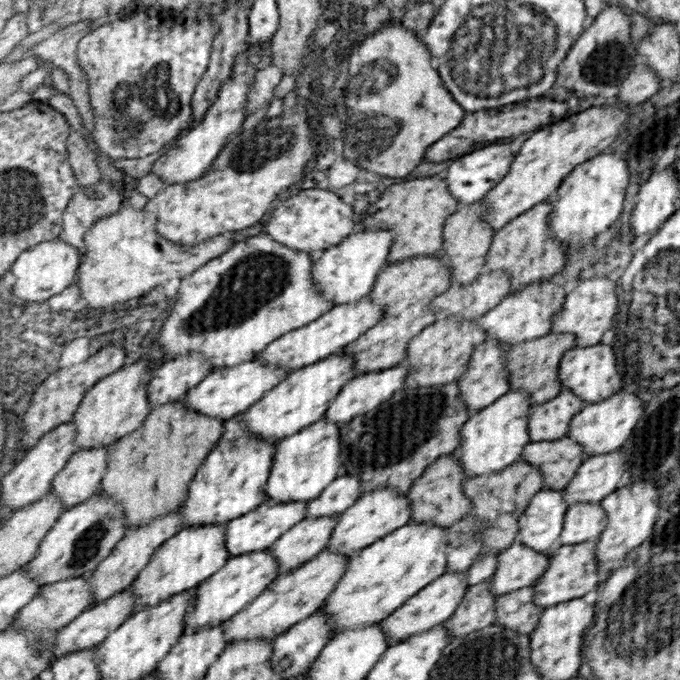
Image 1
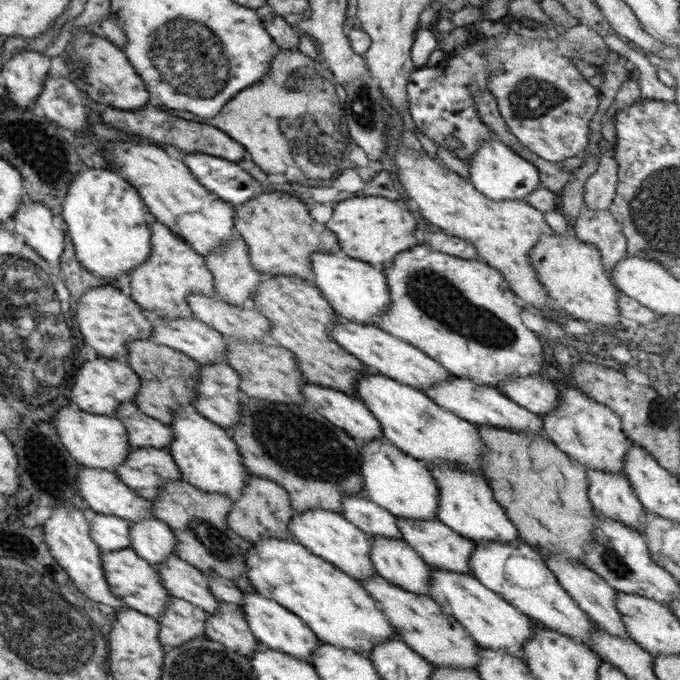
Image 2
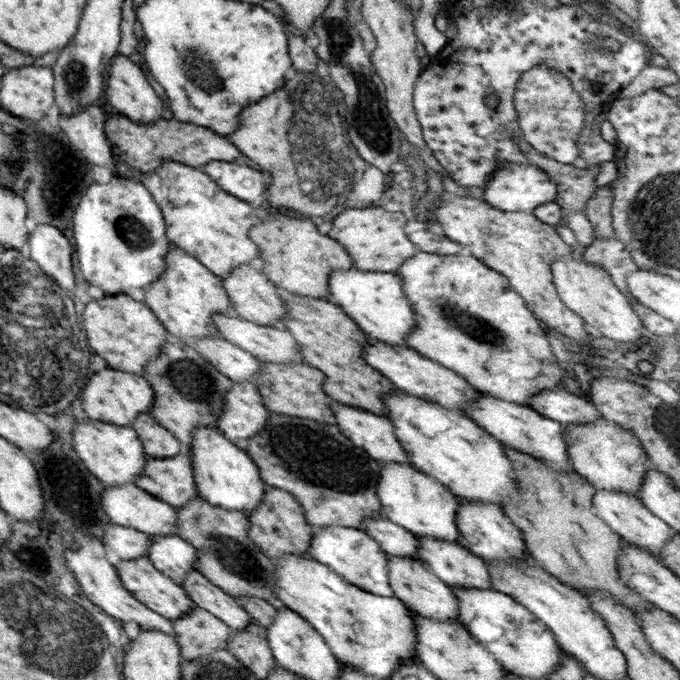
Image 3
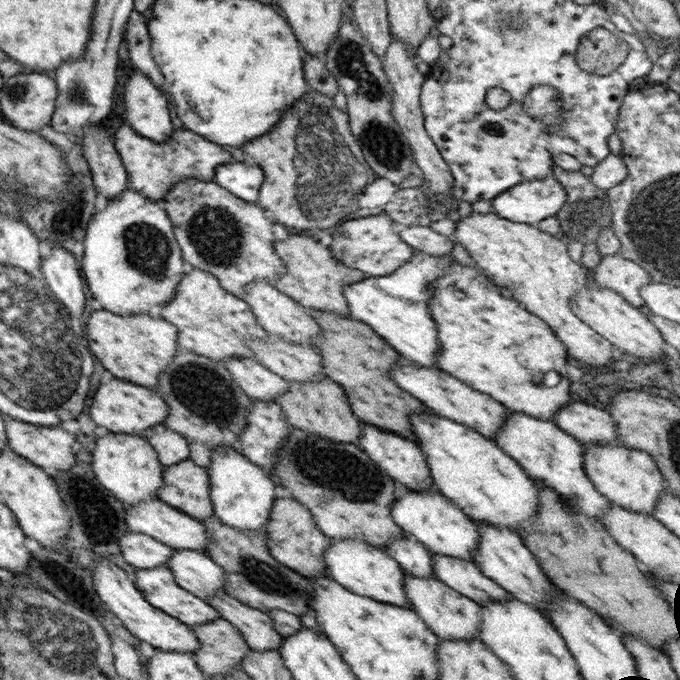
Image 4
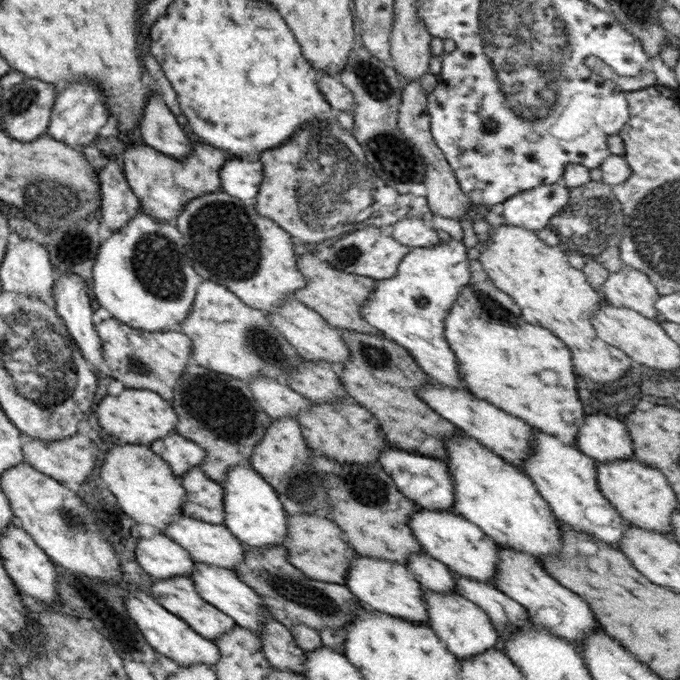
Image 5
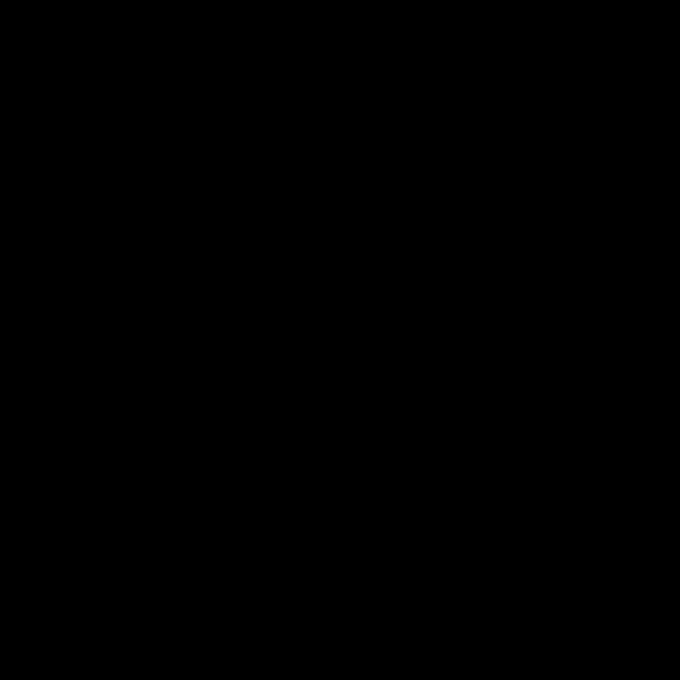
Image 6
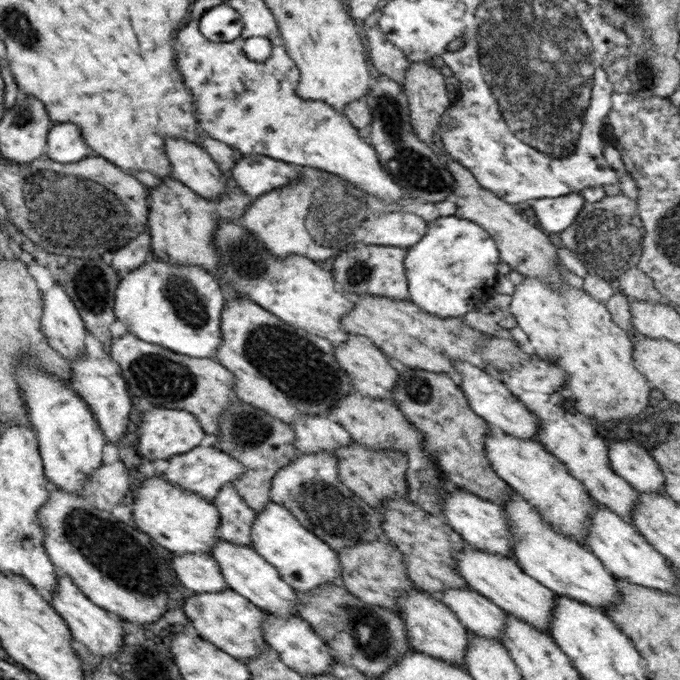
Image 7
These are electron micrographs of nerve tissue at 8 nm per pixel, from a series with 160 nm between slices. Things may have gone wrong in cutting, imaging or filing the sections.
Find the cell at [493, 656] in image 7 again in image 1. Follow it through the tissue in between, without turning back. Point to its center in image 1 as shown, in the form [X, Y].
[305, 540]

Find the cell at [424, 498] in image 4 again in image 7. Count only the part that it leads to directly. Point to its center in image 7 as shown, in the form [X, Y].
[501, 579]

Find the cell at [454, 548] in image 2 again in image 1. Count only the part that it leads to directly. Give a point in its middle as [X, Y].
[255, 531]

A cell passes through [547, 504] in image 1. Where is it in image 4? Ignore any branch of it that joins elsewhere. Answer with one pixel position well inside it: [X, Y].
[198, 574]

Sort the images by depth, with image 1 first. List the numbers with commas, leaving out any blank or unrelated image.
1, 2, 3, 4, 5, 7

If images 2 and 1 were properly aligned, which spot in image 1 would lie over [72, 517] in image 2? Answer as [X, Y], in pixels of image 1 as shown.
[607, 517]

